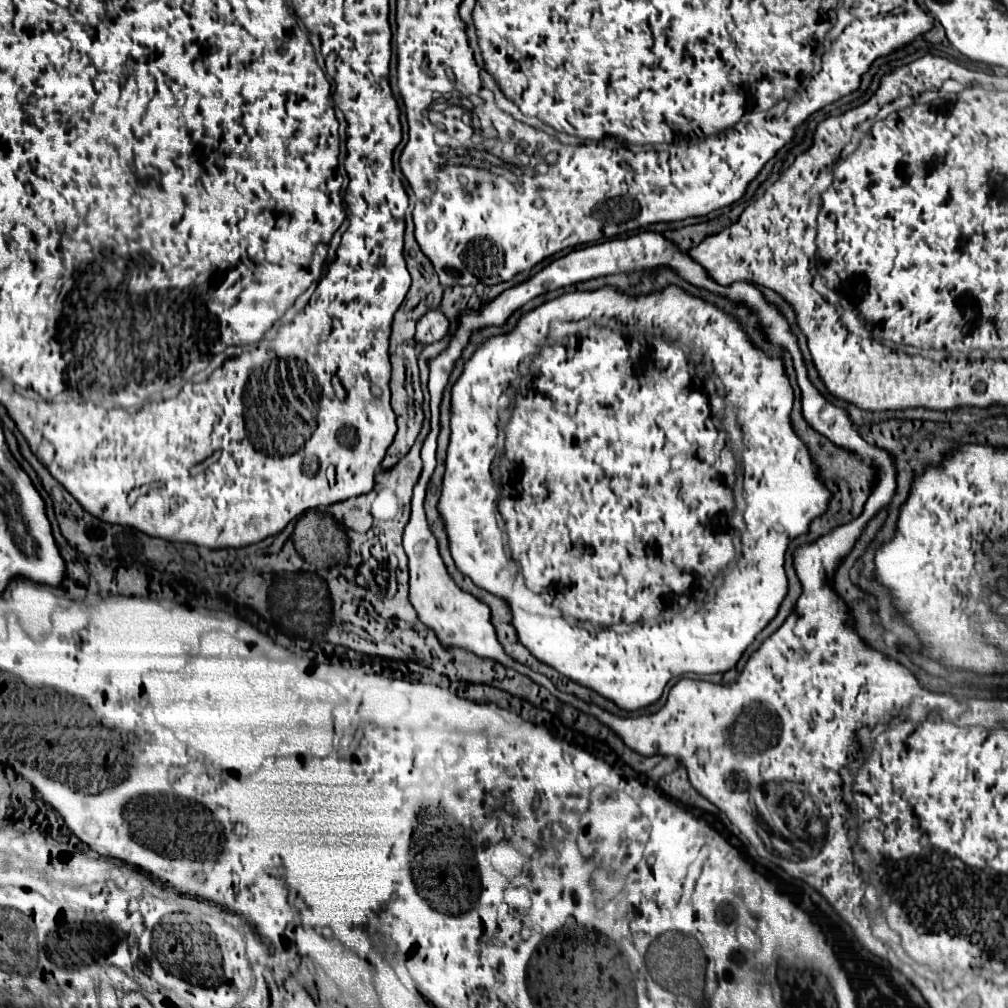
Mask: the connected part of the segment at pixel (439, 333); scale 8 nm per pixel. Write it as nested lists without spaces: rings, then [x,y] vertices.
[[[430,309],[422,316],[422,320],[418,322],[416,340],[426,346],[426,344],[442,340],[448,332],[450,332],[448,318],[438,309]]]

